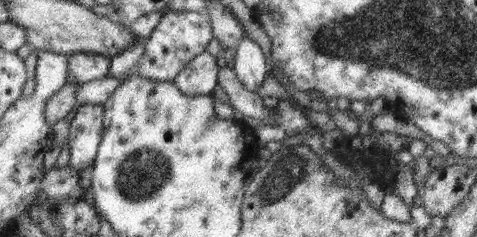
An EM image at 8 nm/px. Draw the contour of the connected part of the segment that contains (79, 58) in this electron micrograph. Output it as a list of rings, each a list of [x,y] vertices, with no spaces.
[[[75,53],[66,58],[68,64],[67,82],[84,84],[107,77],[110,59],[95,53]]]

